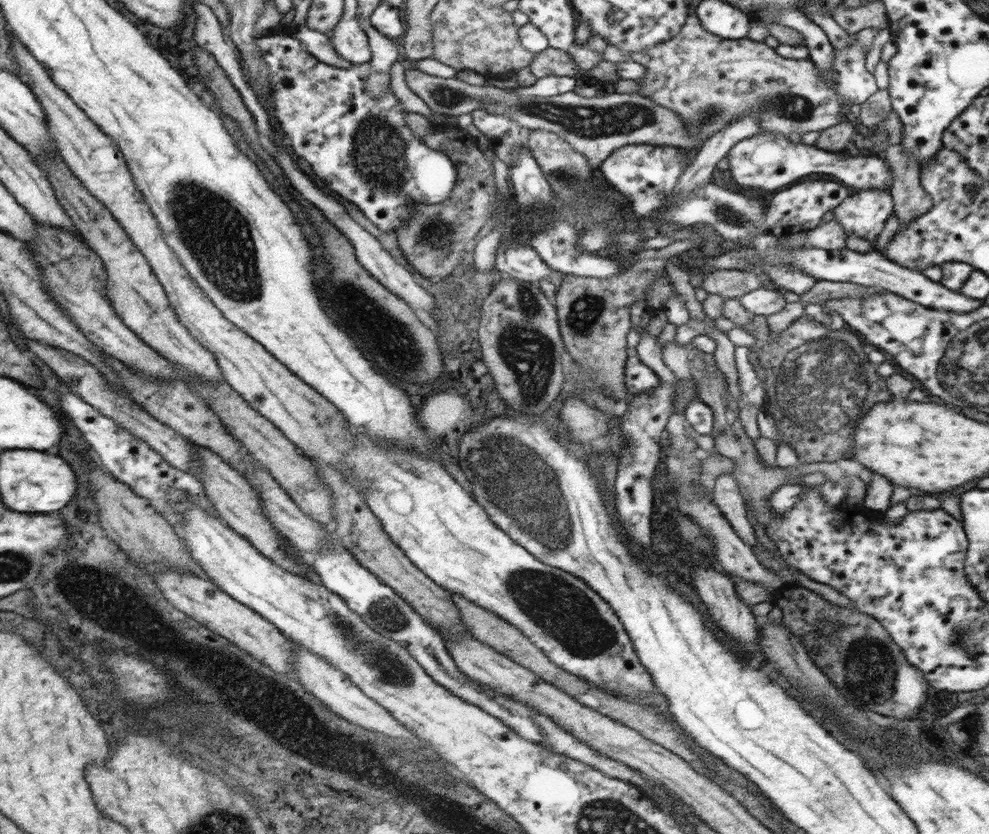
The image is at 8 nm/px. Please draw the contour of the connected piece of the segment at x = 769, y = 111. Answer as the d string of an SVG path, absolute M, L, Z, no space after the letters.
M693 11L686 17L685 23L676 36L652 48L634 52L631 57L634 62L642 64L646 69L644 76L637 80L640 86L637 93L668 110L677 112L689 136L701 140L702 143L733 120L738 120L745 112L757 110L757 108L761 110L759 134L777 132L784 136L792 132L798 132L800 135L806 132L822 132L842 122L845 115L840 108L842 103L840 96L825 84L824 77L812 60L784 58L775 51L775 48L748 37L736 40L720 38L704 30L700 19Z

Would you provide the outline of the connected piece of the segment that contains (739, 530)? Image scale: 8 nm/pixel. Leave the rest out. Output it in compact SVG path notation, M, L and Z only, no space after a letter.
M732 474L716 476L712 497L744 544L755 546L757 541L754 528L746 517L745 502Z

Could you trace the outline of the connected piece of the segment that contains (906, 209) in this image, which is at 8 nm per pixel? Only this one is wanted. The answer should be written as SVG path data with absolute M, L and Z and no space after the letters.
M901 144L890 145L886 149L886 163L895 176L890 194L900 227L924 216L933 206L930 196L920 184L920 165L904 151Z

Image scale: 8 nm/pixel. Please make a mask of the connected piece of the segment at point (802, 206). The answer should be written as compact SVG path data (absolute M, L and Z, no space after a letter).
M814 180L795 183L792 188L777 190L774 198L767 198L768 212L762 223L762 232L774 235L776 238L804 231L810 231L822 224L822 217L842 204L849 195L849 188L838 182Z

